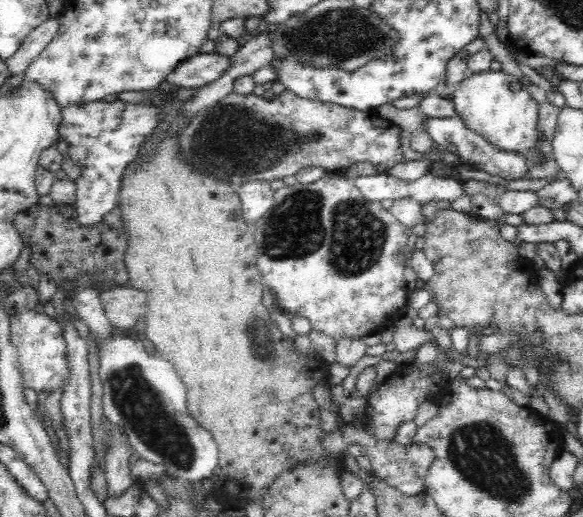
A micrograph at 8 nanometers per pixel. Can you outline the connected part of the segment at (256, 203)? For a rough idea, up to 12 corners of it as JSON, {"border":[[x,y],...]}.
{"border":[[248,180],[236,187],[250,225],[273,205],[270,180]]}

